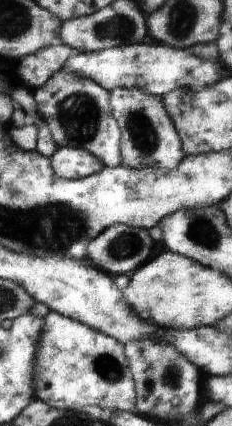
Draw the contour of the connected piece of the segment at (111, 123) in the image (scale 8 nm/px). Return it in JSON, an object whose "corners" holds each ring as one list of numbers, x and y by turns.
{"corners":[[65,69,59,71,44,87,34,90,34,94,40,113,61,148,85,149,101,159,106,168,119,167,124,163,124,131,113,113,111,90,101,87,93,79]]}

